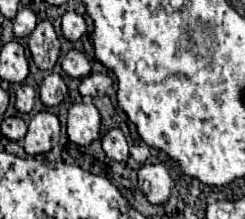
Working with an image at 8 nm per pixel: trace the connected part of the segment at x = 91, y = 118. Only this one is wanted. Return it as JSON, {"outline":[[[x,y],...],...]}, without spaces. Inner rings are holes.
{"outline":[[[92,102],[74,104],[68,110],[68,138],[78,146],[88,146],[100,136],[100,114]]]}

